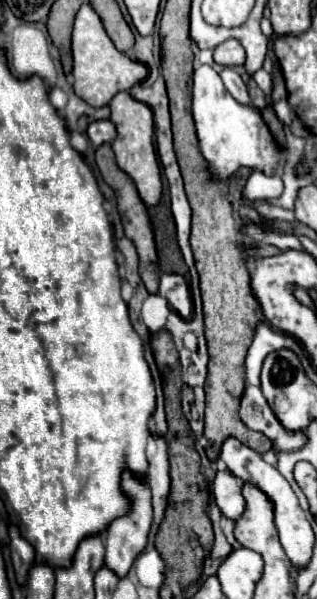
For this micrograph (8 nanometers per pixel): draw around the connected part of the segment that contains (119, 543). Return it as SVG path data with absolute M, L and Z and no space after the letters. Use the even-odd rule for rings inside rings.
M125 469L121 473L121 491L129 499L129 511L127 511L127 515L113 519L105 531L105 549L107 549L105 565L111 571L115 571L119 577L125 577L127 571L131 569L135 557L147 545L147 535L149 535L151 521L153 521L153 509L151 509L151 487L149 487L147 475L139 475L139 473Z

